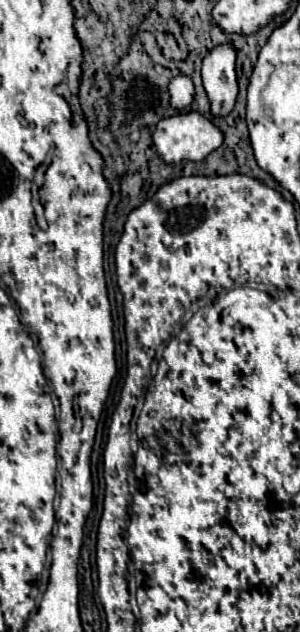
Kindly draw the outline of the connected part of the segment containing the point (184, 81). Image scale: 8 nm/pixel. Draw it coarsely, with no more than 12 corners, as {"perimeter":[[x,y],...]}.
{"perimeter":[[187,75],[169,83],[171,107],[189,111],[195,87]]}

